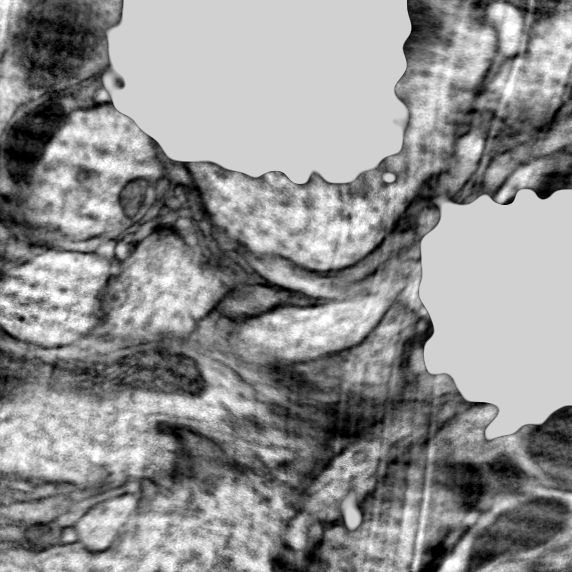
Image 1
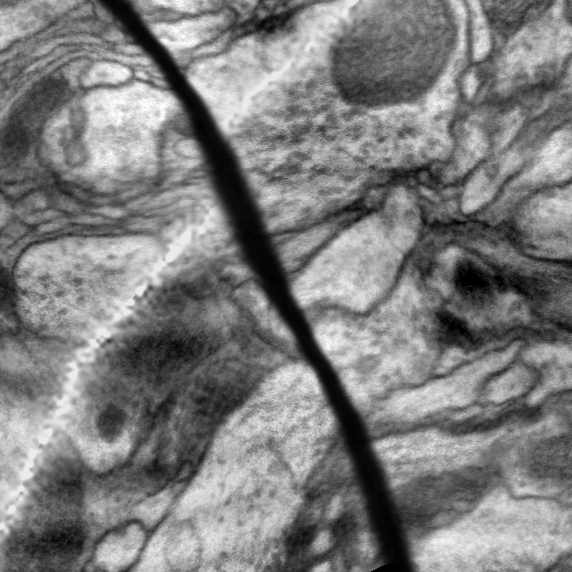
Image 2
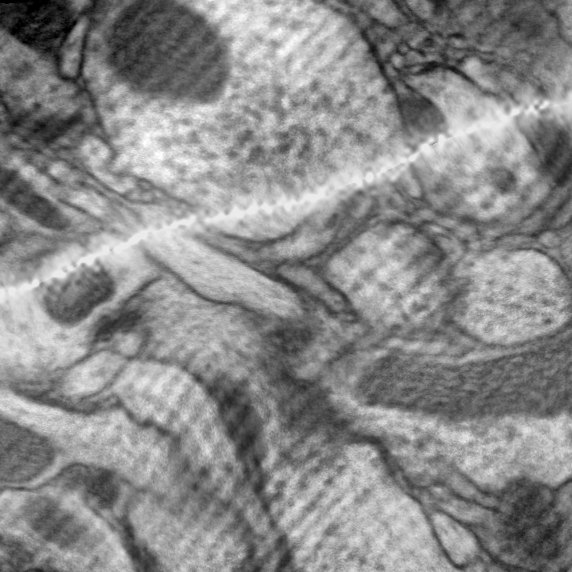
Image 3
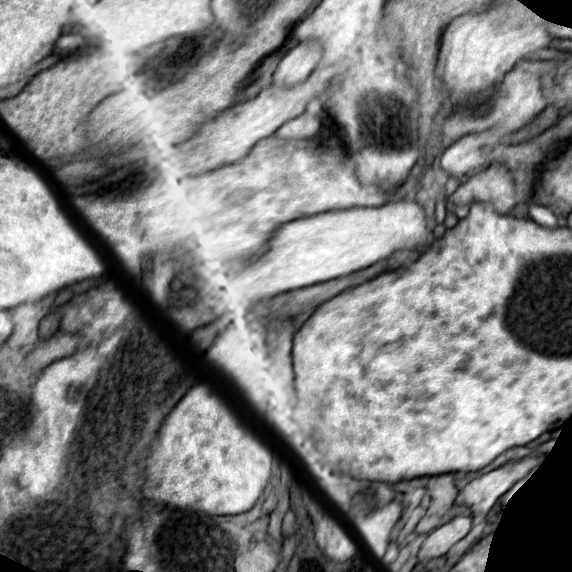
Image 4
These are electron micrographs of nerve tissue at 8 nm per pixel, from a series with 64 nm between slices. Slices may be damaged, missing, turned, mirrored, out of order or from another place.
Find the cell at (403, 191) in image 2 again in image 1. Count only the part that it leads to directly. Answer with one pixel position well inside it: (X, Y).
(295, 334)

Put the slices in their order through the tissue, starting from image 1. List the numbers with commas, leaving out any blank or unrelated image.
1, 3, 4, 2

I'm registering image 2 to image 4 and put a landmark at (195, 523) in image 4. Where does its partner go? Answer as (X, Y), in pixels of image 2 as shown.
(0, 287)

